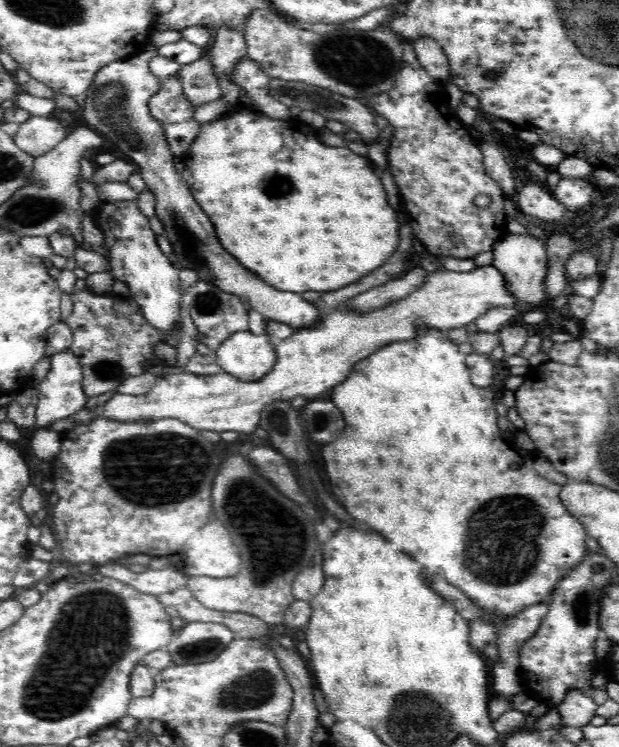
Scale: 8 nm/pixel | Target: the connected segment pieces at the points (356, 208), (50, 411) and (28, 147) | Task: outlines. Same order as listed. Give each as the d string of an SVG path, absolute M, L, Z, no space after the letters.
M254 106L242 109L233 107L231 111L226 112L221 118L201 124L198 136L183 155L185 167L179 172L179 175L190 186L190 192L192 192L196 202L210 217L224 250L228 250L244 268L248 268L250 272L258 274L266 284L274 286L276 290L302 293L312 288L316 292L324 293L344 288L344 286L352 284L352 280L360 280L368 272L372 272L378 266L382 266L394 254L394 250L400 244L400 236L398 236L400 224L398 224L396 212L388 204L388 198L386 198L386 192L382 188L380 178L370 168L368 158L358 156L348 148L348 145L353 142L365 144L366 147L367 142L362 140L362 136L358 132L354 132L350 128L341 136L345 142L344 146L326 146L324 142L320 142L316 138L315 128L306 124L302 119L290 119L288 121L273 119Z
M70 350L54 354L46 378L36 386L39 399L35 417L40 428L49 428L57 420L70 417L86 406L86 394L83 390L83 371L80 361Z
M32 115L30 120L20 124L14 139L20 149L37 157L52 150L67 134L58 121Z

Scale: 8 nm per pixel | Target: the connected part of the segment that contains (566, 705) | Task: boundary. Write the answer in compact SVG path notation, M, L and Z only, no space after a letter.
M572 688L566 694L566 698L554 707L560 713L560 724L578 728L590 723L590 720L596 716L598 706L594 699L587 695L587 692Z

